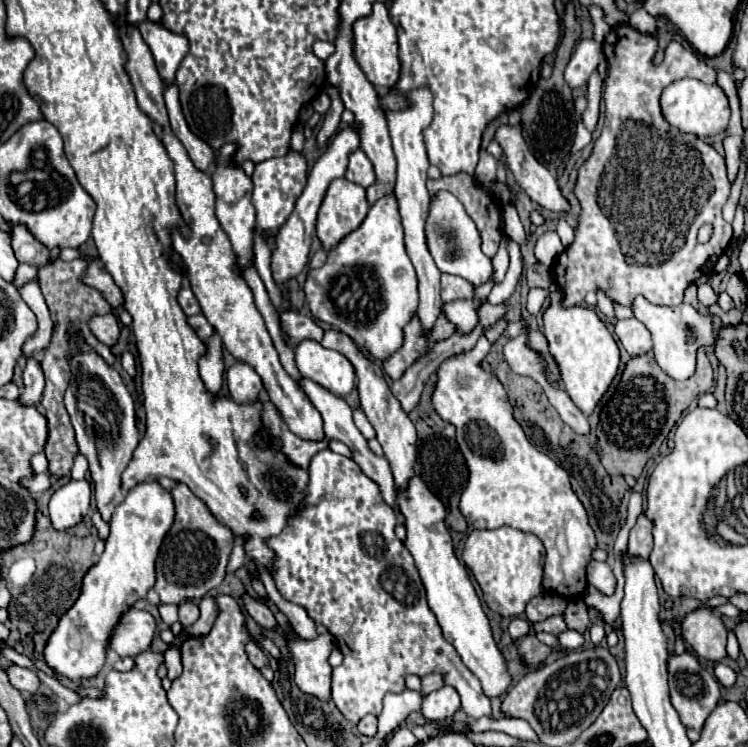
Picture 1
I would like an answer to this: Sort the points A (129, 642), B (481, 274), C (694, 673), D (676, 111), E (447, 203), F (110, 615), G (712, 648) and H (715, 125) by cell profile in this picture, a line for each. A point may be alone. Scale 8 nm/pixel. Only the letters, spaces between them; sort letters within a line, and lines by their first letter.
A
B E
C
D H
F
G

